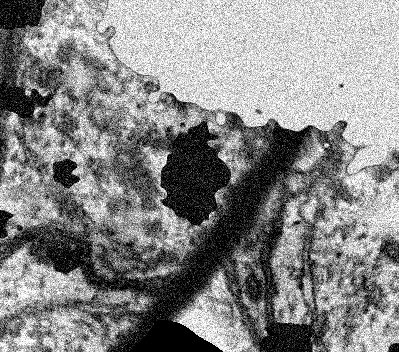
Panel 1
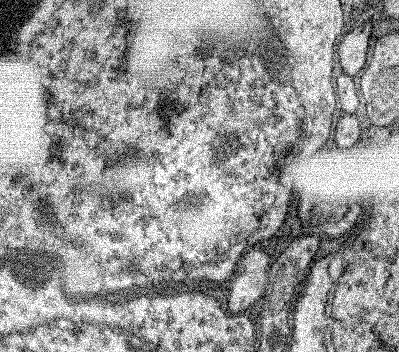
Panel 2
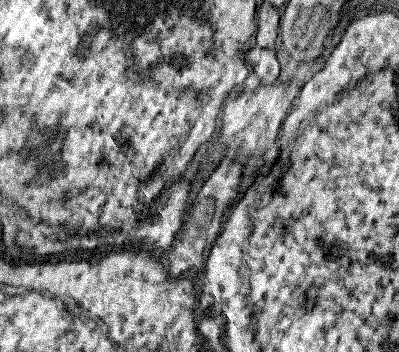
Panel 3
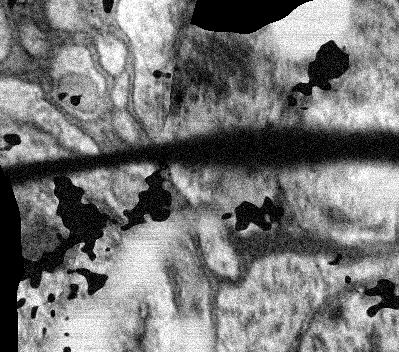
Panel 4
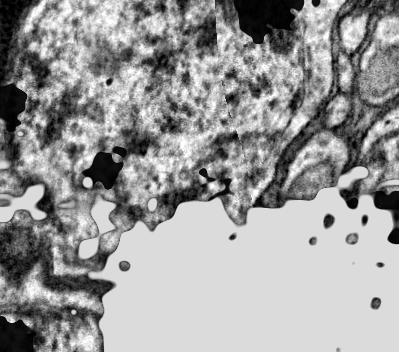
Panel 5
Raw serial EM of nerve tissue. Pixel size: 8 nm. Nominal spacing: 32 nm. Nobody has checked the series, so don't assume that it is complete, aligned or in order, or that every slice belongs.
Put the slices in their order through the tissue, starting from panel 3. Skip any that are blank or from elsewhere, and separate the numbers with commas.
3, 1, 2, 4, 5

